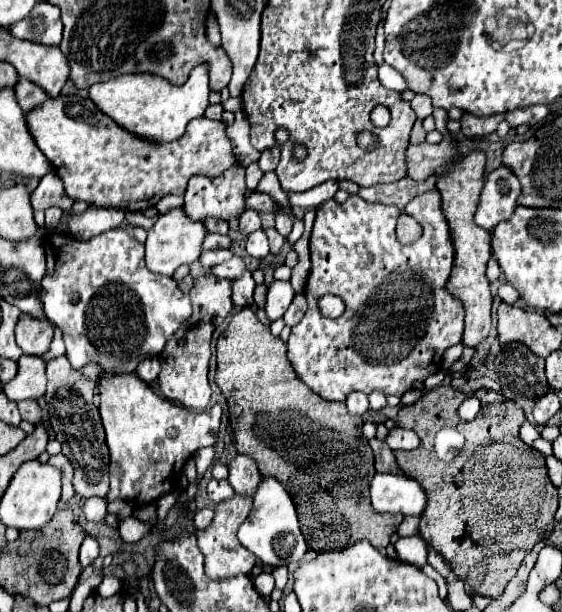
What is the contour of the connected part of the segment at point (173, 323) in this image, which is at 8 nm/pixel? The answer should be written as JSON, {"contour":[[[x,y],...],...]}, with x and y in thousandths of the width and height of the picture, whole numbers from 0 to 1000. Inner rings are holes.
{"contour":[[[205,374],[198,381],[183,381],[183,387],[169,387],[169,394],[162,394],[162,397],[144,397],[144,394],[133,394],[133,387],[126,387],[126,384],[105,384],[105,381],[87,377],[80,384],[80,391],[77,391],[77,400],[80,400],[80,410],[84,410],[84,446],[77,453],[77,502],[80,502],[80,511],[84,511],[87,525],[94,525],[112,541],[112,557],[116,557],[116,567],[119,567],[119,577],[116,580],[123,580],[123,593],[126,593],[130,603],[148,603],[155,593],[173,593],[183,606],[201,606],[205,613],[237,609],[240,600],[254,587],[283,583],[290,577],[297,557],[340,518],[340,492],[336,492],[336,482],[326,482],[319,475],[315,462],[304,453],[290,453],[290,449],[272,446],[272,443],[262,440],[258,423],[254,423],[254,397],[240,394],[237,384],[226,381],[222,374]]]}

